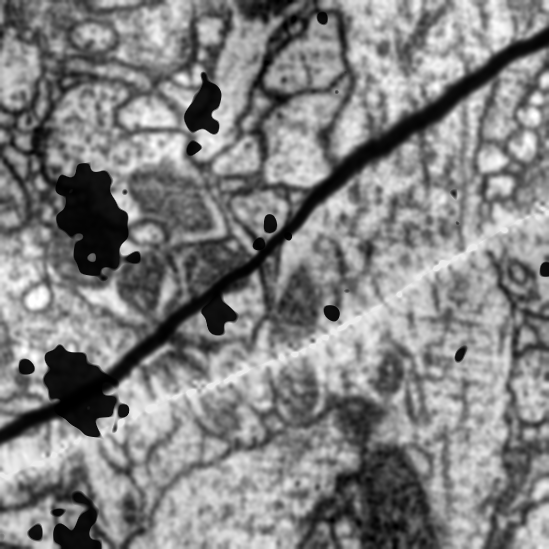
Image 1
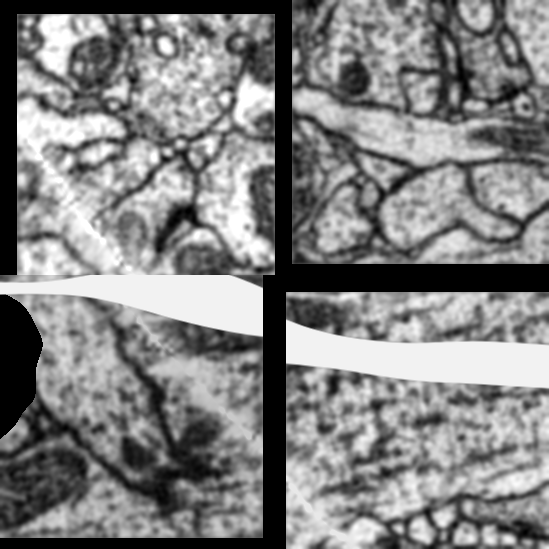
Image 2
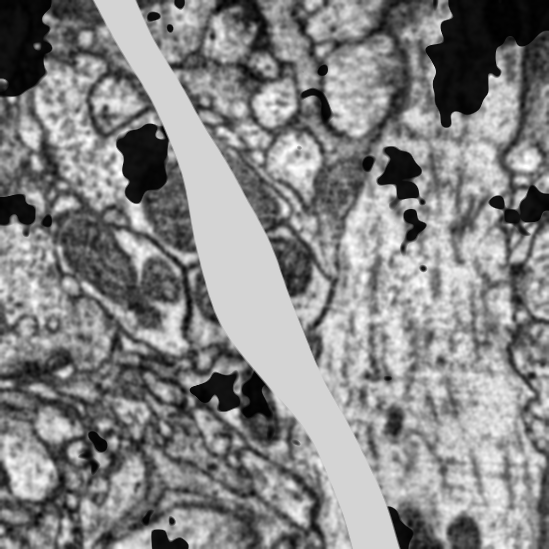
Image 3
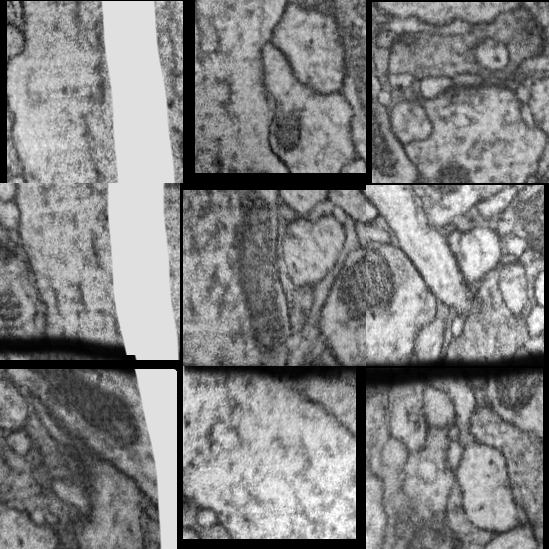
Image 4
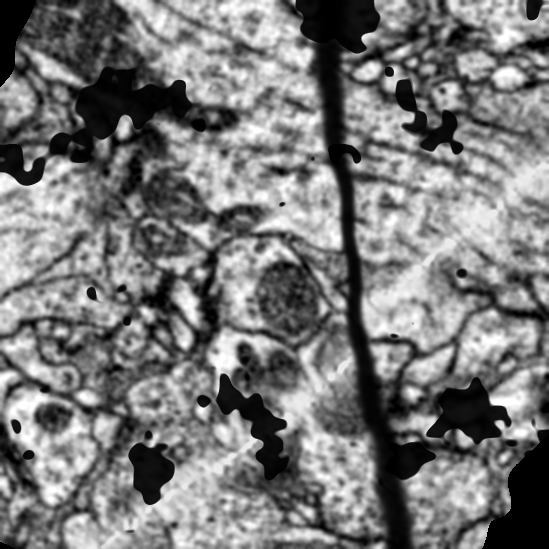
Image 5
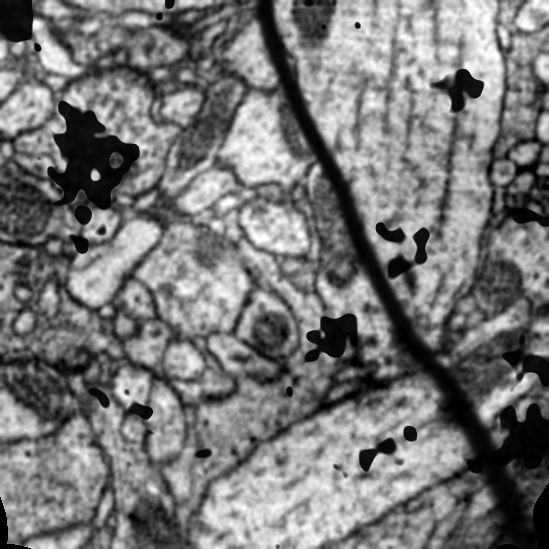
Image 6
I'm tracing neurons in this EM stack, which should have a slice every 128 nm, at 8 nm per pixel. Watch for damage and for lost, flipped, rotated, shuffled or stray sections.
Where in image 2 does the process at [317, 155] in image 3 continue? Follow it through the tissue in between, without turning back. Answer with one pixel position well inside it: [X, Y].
[341, 226]

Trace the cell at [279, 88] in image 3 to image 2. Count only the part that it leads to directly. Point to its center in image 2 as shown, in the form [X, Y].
[385, 173]

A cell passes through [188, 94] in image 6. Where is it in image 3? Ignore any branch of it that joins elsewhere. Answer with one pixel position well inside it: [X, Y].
[115, 103]

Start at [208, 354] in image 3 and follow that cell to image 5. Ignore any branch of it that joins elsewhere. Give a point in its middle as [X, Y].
[202, 275]

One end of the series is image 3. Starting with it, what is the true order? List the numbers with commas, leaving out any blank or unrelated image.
3, 5, 1, 2, 4, 6

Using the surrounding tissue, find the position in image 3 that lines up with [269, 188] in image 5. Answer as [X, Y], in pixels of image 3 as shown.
[352, 324]

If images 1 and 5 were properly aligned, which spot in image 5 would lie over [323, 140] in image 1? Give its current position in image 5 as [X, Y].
[411, 300]

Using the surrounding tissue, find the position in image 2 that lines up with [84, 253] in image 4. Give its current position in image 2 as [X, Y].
[363, 461]

